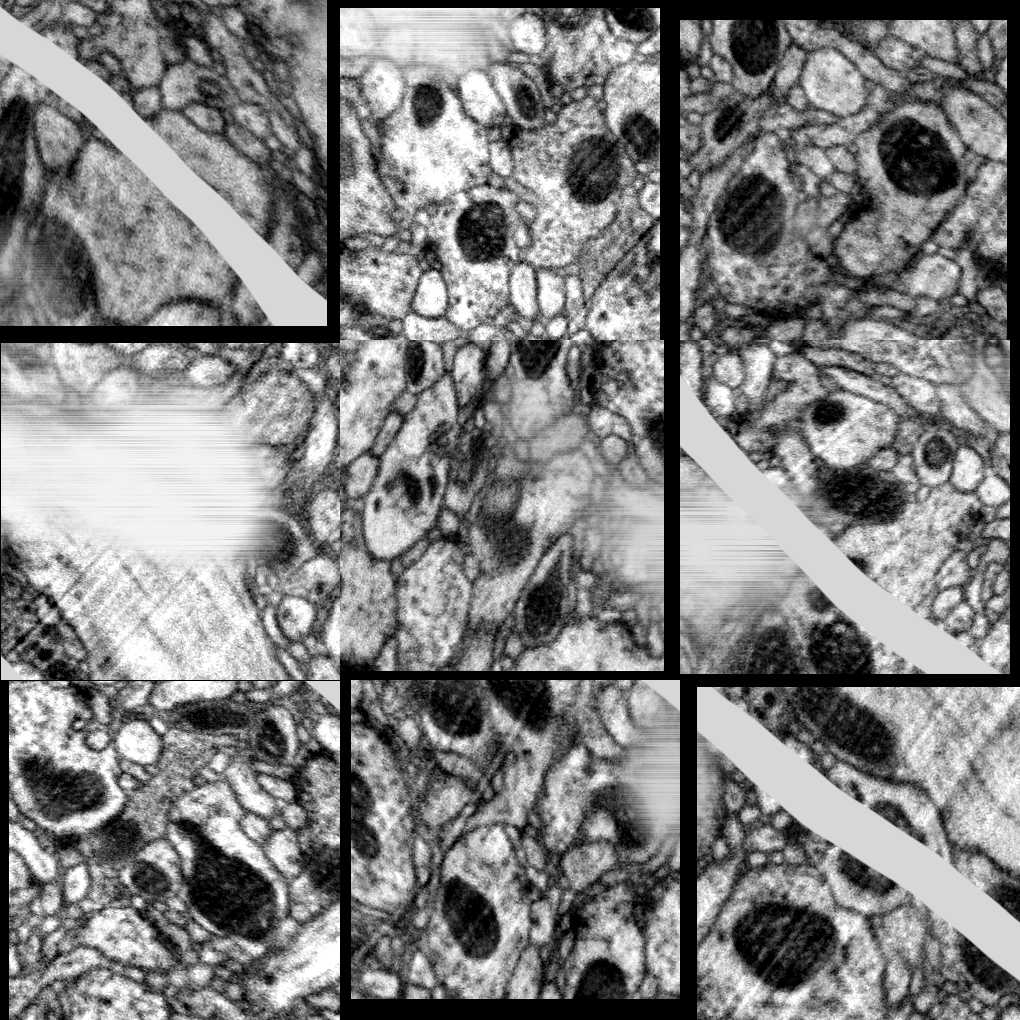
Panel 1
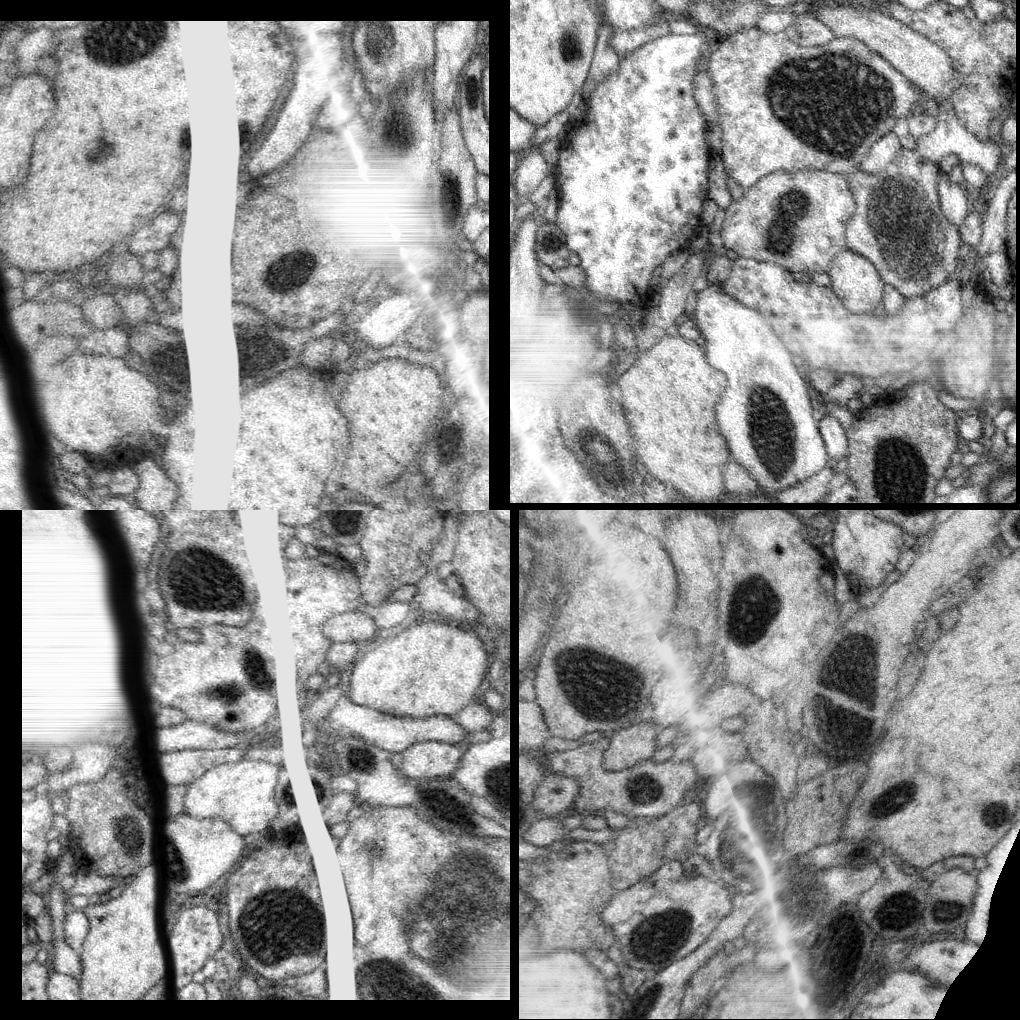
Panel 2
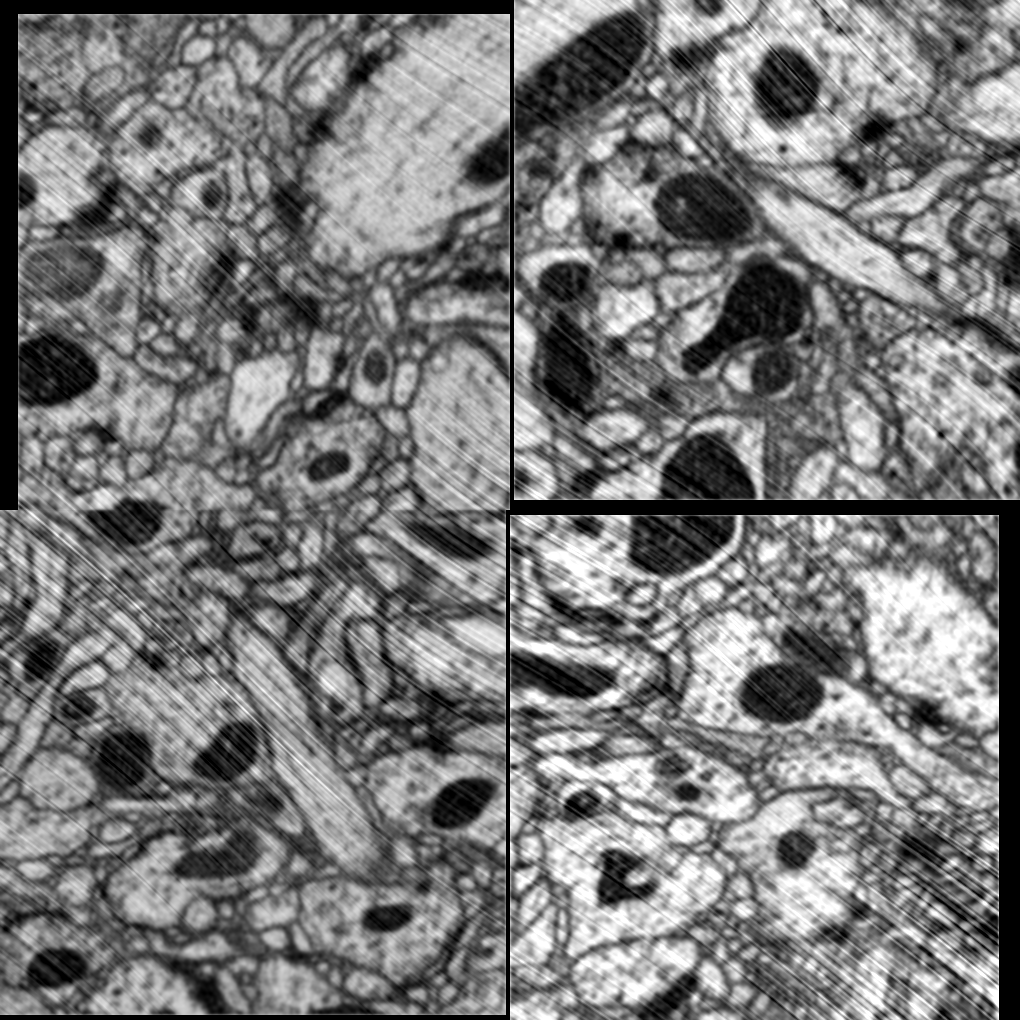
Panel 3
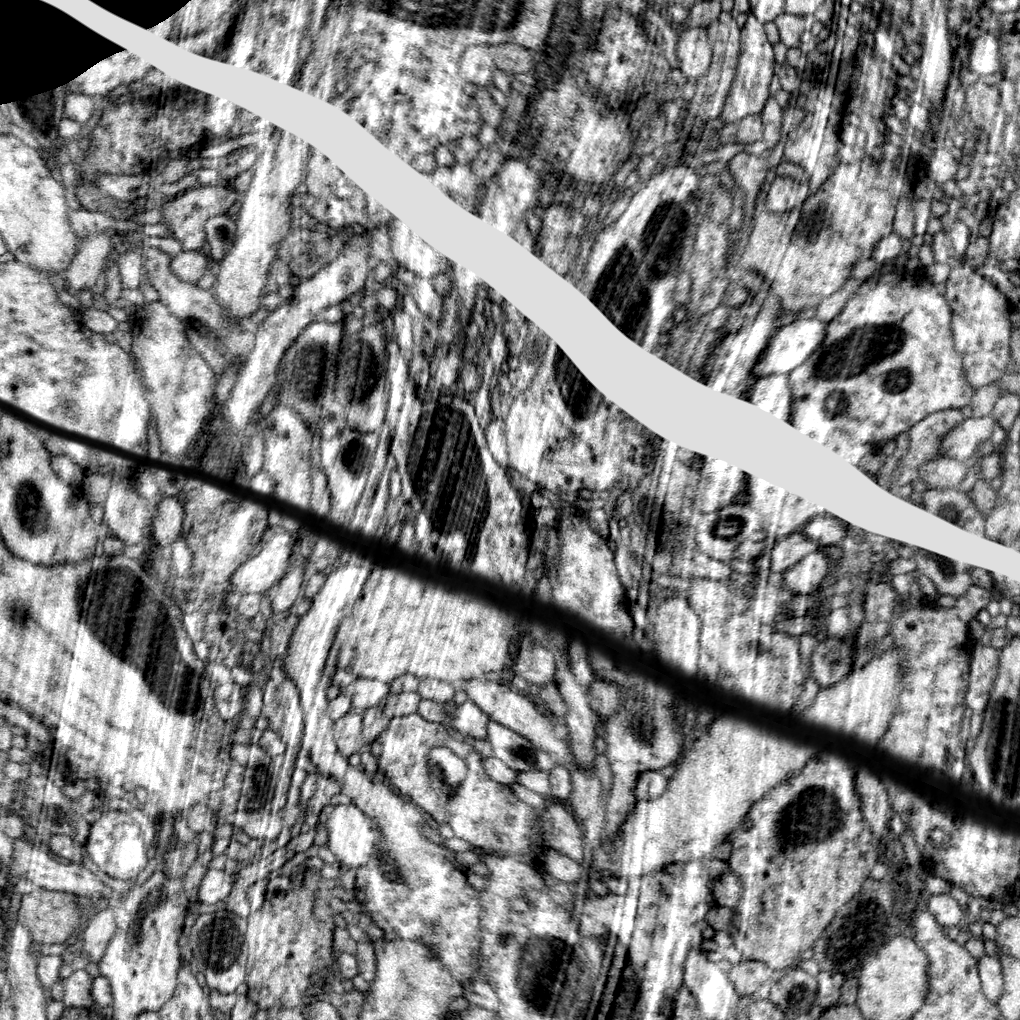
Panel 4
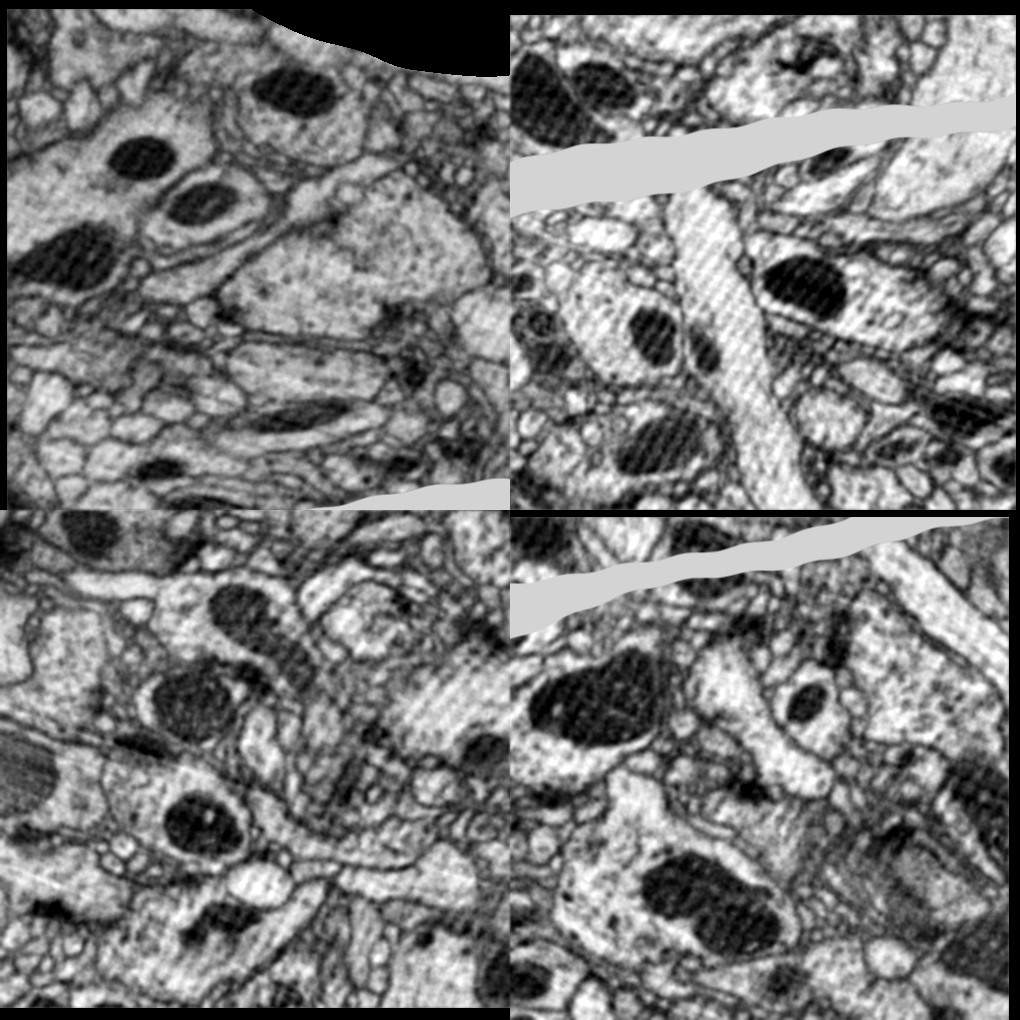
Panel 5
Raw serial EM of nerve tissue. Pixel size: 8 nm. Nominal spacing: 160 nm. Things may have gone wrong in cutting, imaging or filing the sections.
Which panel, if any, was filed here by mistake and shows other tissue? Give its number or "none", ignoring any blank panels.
2

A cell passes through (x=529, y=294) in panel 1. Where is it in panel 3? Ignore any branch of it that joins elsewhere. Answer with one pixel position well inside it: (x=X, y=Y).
(x=173, y=88)

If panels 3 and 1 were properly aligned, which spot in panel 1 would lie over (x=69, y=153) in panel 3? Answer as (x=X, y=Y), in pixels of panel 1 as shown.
(x=467, y=156)

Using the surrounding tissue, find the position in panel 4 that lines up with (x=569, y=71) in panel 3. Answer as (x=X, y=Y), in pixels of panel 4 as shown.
(x=117, y=616)

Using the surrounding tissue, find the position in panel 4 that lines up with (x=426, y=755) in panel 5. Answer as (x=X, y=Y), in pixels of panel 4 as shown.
(x=202, y=736)

